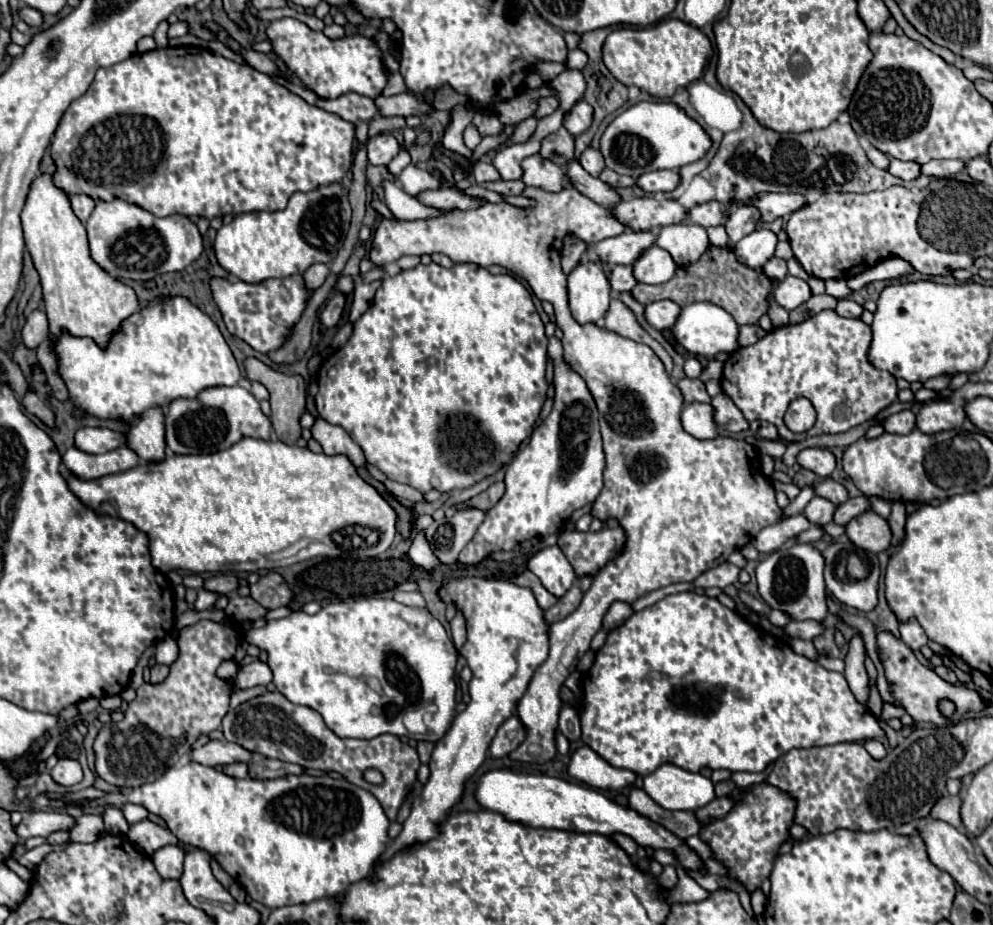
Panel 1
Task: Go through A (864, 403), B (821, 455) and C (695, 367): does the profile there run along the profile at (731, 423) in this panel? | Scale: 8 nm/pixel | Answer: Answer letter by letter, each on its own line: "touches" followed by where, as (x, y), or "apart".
A: touches (736, 406)
B: apart
C: apart

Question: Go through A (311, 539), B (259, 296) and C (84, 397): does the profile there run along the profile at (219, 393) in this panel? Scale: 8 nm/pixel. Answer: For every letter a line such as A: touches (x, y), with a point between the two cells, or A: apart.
A: touches (225, 448)
B: apart
C: touches (201, 390)

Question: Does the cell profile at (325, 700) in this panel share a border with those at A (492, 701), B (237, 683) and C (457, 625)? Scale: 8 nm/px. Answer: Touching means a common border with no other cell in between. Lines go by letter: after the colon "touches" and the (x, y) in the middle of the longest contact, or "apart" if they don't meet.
A: touches (450, 726)
B: touches (270, 670)
C: touches (452, 640)

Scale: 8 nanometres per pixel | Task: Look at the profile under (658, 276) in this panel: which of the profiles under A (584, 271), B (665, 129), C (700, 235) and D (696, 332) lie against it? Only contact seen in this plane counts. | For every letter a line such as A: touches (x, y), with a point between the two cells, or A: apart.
A: apart
B: apart
C: touches (668, 252)
D: apart

